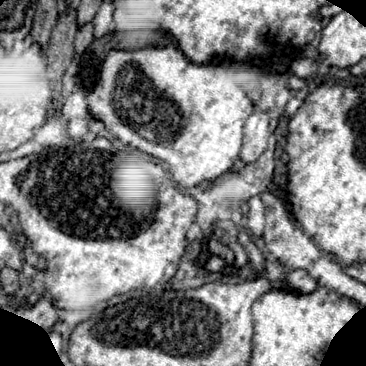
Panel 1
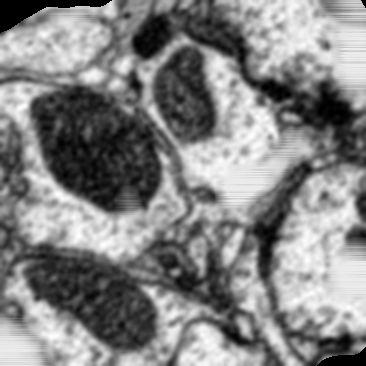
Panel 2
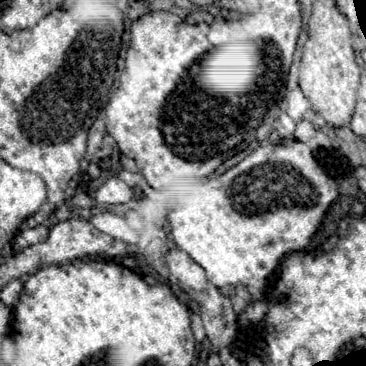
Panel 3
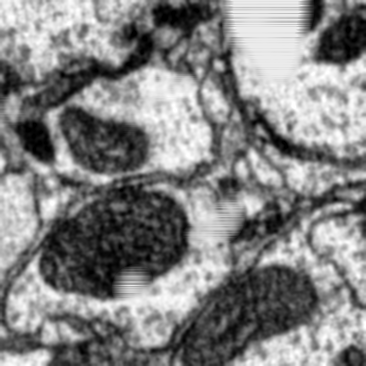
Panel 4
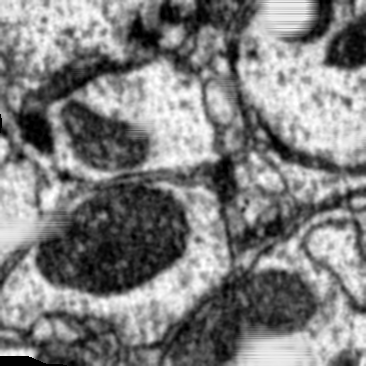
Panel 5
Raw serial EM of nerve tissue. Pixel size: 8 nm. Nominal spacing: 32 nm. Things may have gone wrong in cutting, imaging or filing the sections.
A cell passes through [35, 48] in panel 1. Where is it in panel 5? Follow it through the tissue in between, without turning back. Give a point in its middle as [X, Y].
[0, 147]

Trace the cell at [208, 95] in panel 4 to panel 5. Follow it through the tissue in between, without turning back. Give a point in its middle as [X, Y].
[221, 110]

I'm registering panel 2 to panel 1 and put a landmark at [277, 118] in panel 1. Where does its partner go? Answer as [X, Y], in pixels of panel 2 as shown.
[297, 168]

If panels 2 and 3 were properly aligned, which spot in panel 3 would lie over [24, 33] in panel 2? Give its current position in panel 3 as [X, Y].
[344, 34]

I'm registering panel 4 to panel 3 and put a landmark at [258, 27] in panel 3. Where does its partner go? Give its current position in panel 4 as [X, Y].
[53, 297]

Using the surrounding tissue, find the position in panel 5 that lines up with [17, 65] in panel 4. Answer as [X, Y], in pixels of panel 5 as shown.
[22, 58]

